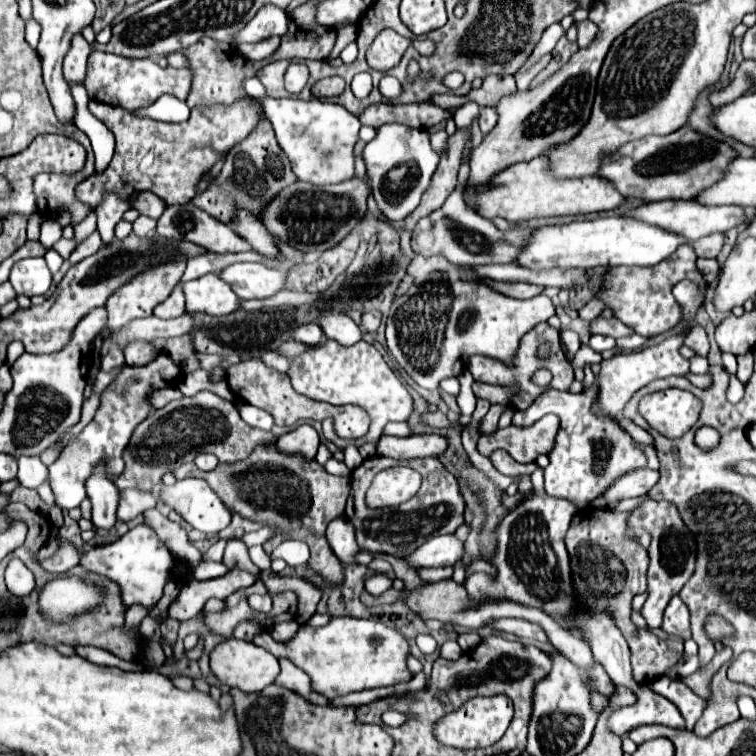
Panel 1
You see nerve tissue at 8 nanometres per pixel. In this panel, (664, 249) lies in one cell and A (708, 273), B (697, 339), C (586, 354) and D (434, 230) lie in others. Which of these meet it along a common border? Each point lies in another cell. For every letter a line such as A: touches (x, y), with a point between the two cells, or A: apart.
A: apart
B: apart
C: apart
D: touches (526, 246)

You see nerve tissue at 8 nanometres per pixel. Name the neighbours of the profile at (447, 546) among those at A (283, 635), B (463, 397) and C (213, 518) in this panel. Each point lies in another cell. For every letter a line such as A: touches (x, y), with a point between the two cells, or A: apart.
A: apart
B: apart
C: apart

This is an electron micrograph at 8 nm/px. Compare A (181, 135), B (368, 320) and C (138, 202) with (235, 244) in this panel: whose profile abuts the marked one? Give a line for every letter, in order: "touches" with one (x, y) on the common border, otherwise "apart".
A: touches (178, 204)
B: apart
C: touches (161, 213)

